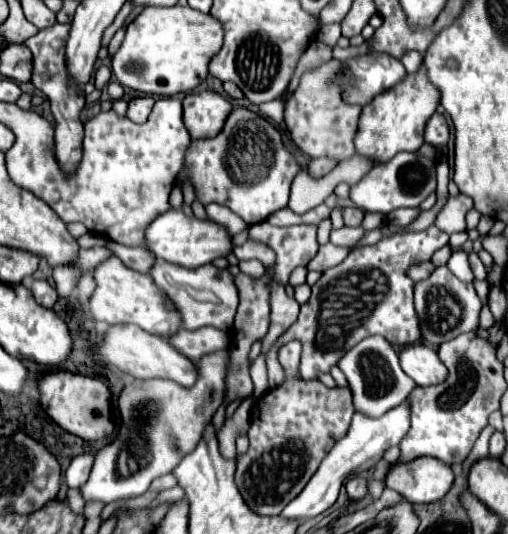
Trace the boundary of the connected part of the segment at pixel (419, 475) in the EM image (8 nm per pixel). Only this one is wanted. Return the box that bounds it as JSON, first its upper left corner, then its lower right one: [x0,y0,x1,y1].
[385,457,453,503]

